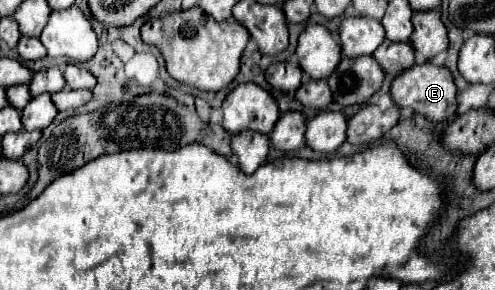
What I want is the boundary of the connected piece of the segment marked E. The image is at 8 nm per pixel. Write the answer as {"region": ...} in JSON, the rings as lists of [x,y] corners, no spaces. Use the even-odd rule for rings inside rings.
{"region":[[[430,61],[422,63],[422,65],[414,65],[410,69],[404,69],[394,81],[392,81],[392,99],[398,107],[412,107],[414,111],[422,113],[426,119],[440,123],[440,121],[450,121],[456,115],[456,83],[452,77],[452,71],[442,67],[442,65],[434,65]]]}

